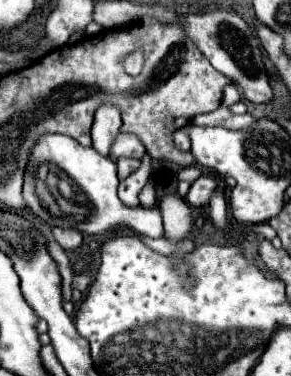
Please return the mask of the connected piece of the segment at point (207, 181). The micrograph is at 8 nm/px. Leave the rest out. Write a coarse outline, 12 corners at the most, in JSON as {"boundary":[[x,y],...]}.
{"boundary":[[199,176],[189,188],[191,206],[207,206],[217,180]]}

